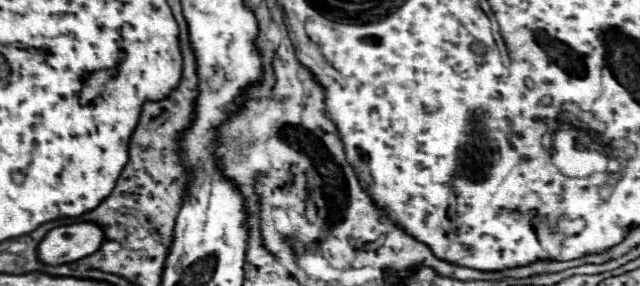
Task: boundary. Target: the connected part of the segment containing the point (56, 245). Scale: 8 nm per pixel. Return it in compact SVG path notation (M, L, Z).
M80 221L52 229L38 245L38 257L48 265L72 263L102 247L104 231L96 223Z

